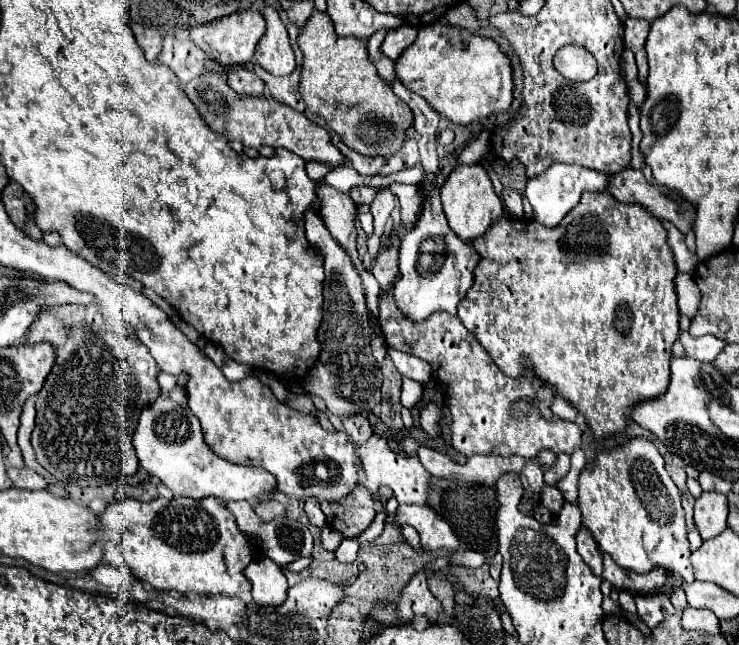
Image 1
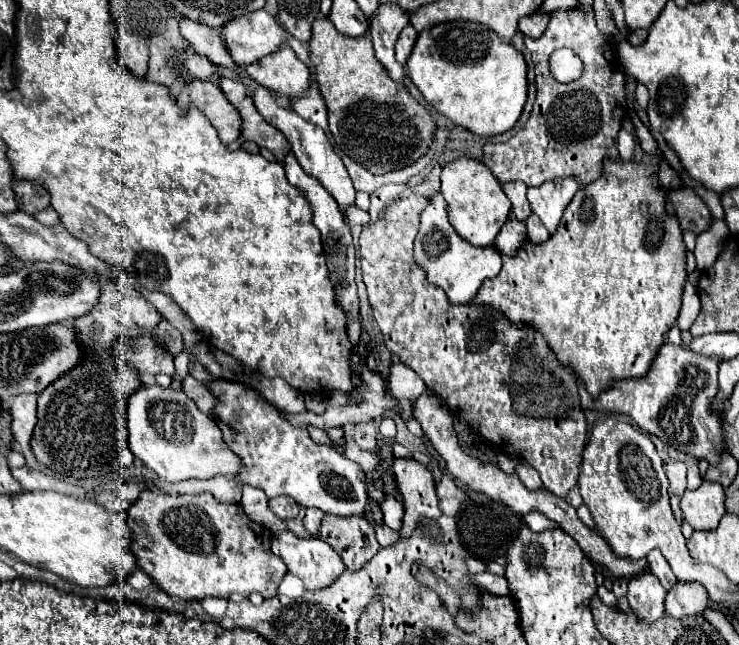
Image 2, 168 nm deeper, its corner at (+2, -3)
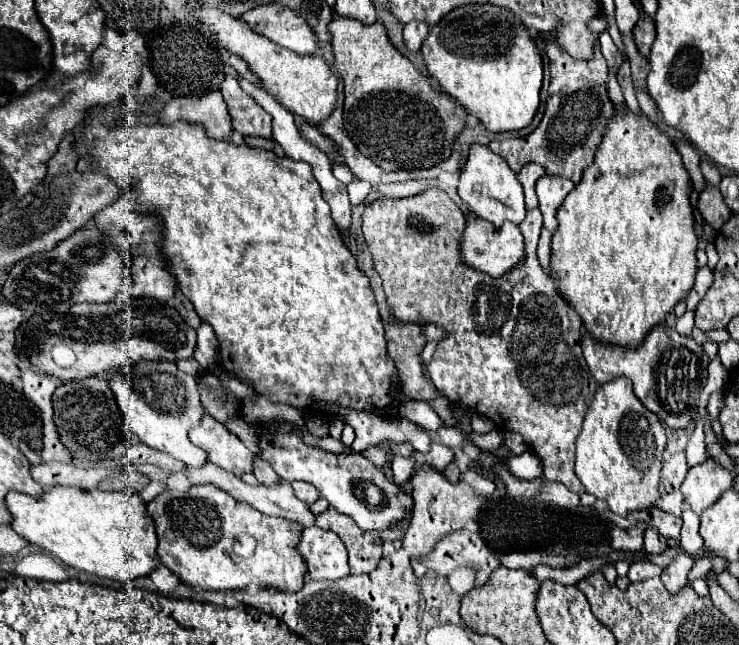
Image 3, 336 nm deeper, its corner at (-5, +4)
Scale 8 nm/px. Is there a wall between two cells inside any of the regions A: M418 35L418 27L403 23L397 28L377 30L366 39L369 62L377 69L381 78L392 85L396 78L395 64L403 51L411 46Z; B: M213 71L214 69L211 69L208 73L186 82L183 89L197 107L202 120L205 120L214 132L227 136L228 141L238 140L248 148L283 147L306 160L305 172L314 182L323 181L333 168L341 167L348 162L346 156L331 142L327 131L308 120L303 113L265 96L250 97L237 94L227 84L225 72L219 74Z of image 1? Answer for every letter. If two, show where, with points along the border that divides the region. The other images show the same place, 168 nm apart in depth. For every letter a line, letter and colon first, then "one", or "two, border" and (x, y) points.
A: two, border (388, 31), (380, 45), (380, 49), (389, 58), (394, 60)
B: two, border (306, 161), (309, 159), (317, 162), (325, 161), (334, 167)

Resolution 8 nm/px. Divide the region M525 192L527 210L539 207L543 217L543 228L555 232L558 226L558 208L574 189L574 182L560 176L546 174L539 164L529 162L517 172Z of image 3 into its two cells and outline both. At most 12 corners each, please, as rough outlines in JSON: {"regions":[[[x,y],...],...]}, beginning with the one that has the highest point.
{"regions":[[[529,162],[517,172],[527,210],[539,207],[536,184],[546,172]],[[550,174],[537,181],[543,228],[557,230],[557,210],[574,182]]]}

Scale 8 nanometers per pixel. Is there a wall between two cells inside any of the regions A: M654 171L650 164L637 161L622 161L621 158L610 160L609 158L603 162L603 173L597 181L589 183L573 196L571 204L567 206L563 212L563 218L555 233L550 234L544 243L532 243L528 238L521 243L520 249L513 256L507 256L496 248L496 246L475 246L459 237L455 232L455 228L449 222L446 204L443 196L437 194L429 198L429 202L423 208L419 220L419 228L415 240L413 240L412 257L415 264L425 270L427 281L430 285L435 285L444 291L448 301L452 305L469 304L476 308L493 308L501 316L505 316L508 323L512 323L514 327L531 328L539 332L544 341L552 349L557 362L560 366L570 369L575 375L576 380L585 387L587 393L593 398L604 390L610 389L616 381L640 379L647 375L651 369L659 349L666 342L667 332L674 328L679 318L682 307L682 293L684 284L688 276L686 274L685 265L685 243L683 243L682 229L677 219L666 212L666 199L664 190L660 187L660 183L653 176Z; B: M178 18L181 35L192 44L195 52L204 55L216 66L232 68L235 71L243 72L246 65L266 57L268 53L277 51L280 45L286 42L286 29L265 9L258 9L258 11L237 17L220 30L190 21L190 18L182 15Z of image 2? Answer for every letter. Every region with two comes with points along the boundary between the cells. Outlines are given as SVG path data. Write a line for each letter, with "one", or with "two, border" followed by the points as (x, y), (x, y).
A: two, border (501, 251), (499, 272), (487, 278), (467, 303)
B: two, border (220, 30), (219, 33), (225, 42), (226, 51), (239, 70)

